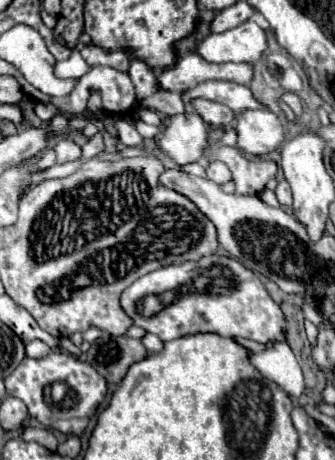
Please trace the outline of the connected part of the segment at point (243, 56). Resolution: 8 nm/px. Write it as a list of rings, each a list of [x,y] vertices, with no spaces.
[[[246,20],[244,24],[228,30],[228,32],[220,32],[220,34],[210,34],[198,48],[198,54],[202,58],[206,58],[208,62],[258,62],[262,52],[268,48],[266,44],[266,32],[254,22],[254,20]]]

